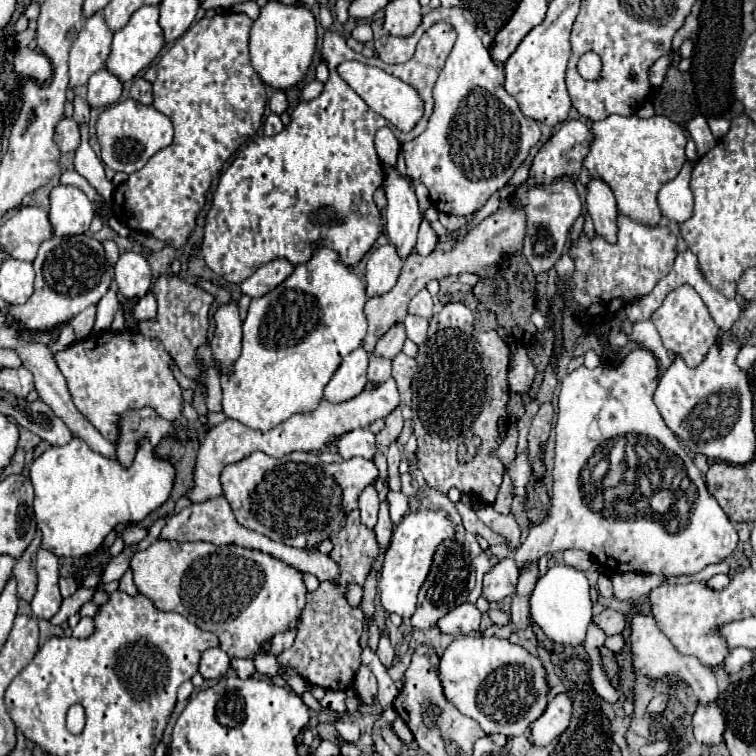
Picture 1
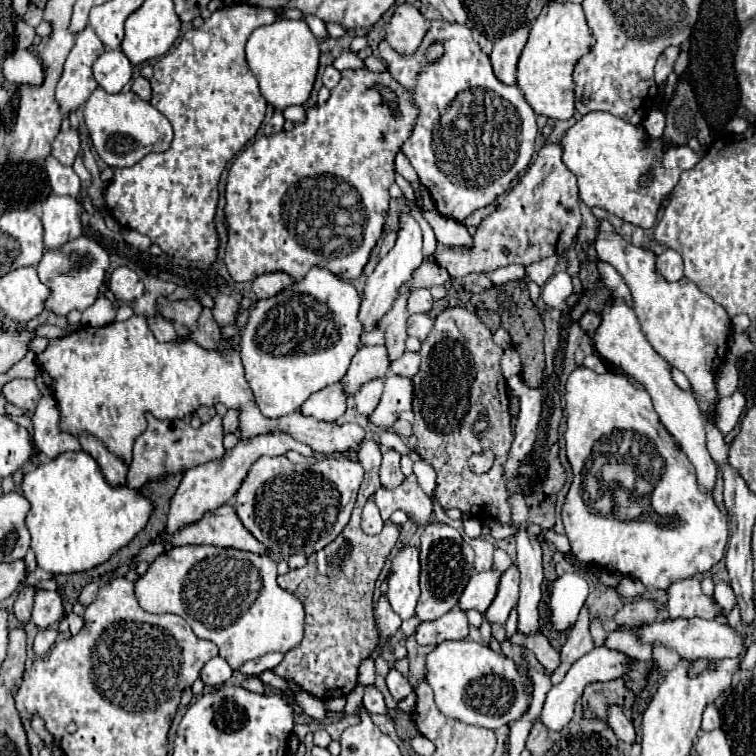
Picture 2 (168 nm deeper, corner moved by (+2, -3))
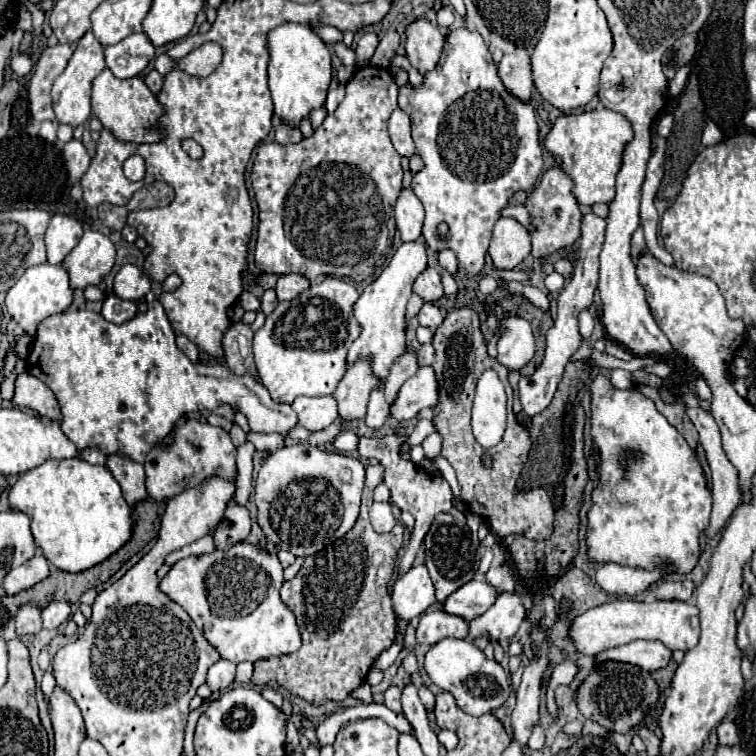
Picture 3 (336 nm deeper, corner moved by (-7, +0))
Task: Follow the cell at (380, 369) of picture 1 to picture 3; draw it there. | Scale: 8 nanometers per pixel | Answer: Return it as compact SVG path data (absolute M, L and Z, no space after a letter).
M375 388L369 396L369 406L367 406L367 416L365 416L365 422L369 428L381 428L383 422L387 420L389 416L389 404L385 400L385 394L383 390Z

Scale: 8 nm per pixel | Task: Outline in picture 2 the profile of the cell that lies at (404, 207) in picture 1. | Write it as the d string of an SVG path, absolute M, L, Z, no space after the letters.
M402 215L396 245L390 249L390 253L386 257L382 257L378 261L374 271L368 275L364 291L362 291L362 305L360 305L358 321L362 323L364 331L374 331L378 327L380 319L392 309L392 305L400 293L400 287L406 281L410 281L414 269L418 269L420 263L422 263L422 231L420 231L420 225L416 223L416 219L412 215Z

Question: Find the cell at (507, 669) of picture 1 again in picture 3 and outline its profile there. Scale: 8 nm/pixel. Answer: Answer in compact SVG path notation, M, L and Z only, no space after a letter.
M445 638L435 646L431 646L431 650L425 654L425 670L431 682L437 684L441 690L453 694L457 706L471 716L483 716L495 712L507 702L509 694L513 692L503 666L497 660L489 660L483 654L483 650L469 640Z

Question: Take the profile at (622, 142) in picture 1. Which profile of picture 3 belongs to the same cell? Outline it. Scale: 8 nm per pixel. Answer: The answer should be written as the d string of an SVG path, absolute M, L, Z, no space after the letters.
M595 108L593 112L559 116L551 132L545 136L545 146L563 164L567 174L571 174L577 202L593 206L597 202L609 204L615 200L615 178L621 170L623 152L631 140L633 128L623 114L607 108Z

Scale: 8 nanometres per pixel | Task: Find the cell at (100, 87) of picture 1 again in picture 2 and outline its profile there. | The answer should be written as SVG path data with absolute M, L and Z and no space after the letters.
M122 49L106 51L94 63L94 77L108 93L120 93L122 87L132 79L132 63Z

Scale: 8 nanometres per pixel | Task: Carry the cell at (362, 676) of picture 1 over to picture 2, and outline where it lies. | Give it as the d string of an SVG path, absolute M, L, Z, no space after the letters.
M368 685L366 687L366 693L364 693L362 703L364 703L364 707L366 707L368 713L380 713L380 715L384 715L388 711L382 693L374 685Z

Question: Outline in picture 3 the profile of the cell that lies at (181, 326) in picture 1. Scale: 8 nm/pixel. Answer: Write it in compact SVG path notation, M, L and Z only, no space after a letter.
M231 322L223 334L221 346L225 352L225 362L231 366L231 370L235 370L235 374L257 374L251 354L251 340L253 330L243 322Z

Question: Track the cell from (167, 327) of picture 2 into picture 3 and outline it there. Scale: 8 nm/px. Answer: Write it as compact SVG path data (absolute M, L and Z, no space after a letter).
M177 334L177 346L179 346L179 350L183 350L183 352L187 354L187 358L191 358L193 362L199 360L199 350L197 350L197 346L195 346L185 334Z

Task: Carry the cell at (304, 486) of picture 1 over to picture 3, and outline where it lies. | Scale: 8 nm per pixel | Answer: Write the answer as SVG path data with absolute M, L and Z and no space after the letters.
M293 444L271 452L263 462L257 480L255 480L255 506L257 506L257 524L263 534L277 546L277 550L287 550L295 556L311 556L325 548L325 536L329 534L329 544L345 532L349 532L359 516L361 492L365 482L365 466L347 454L327 452L309 444Z

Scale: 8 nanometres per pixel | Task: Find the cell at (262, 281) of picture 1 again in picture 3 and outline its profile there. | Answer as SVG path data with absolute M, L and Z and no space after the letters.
M283 274L277 280L275 292L279 300L291 300L291 298L297 298L303 290L307 290L309 284L311 282L301 274Z

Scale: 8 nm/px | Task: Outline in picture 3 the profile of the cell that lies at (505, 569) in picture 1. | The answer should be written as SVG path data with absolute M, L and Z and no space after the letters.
M475 578L461 586L447 602L441 606L449 614L457 614L465 620L473 620L485 614L497 600L497 588L485 578Z

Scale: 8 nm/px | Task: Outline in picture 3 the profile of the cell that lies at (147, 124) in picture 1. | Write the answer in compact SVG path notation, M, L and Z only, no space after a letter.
M105 68L103 74L99 74L93 82L91 108L93 116L101 120L103 128L107 128L121 142L157 144L165 140L165 132L159 126L159 118L165 114L165 110L159 104L157 96L145 86L145 82L139 76L129 80L119 80Z

